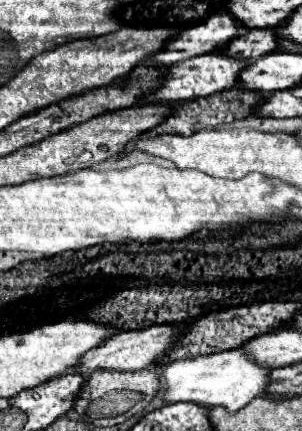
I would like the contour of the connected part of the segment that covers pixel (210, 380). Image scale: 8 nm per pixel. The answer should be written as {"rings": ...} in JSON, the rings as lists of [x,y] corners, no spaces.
{"rings":[[[232,348],[224,352],[204,354],[196,358],[184,358],[166,364],[164,380],[166,380],[166,402],[196,402],[204,406],[226,406],[228,412],[236,412],[244,408],[252,398],[264,394],[268,388],[270,370],[260,366],[248,356],[244,348]]]}

